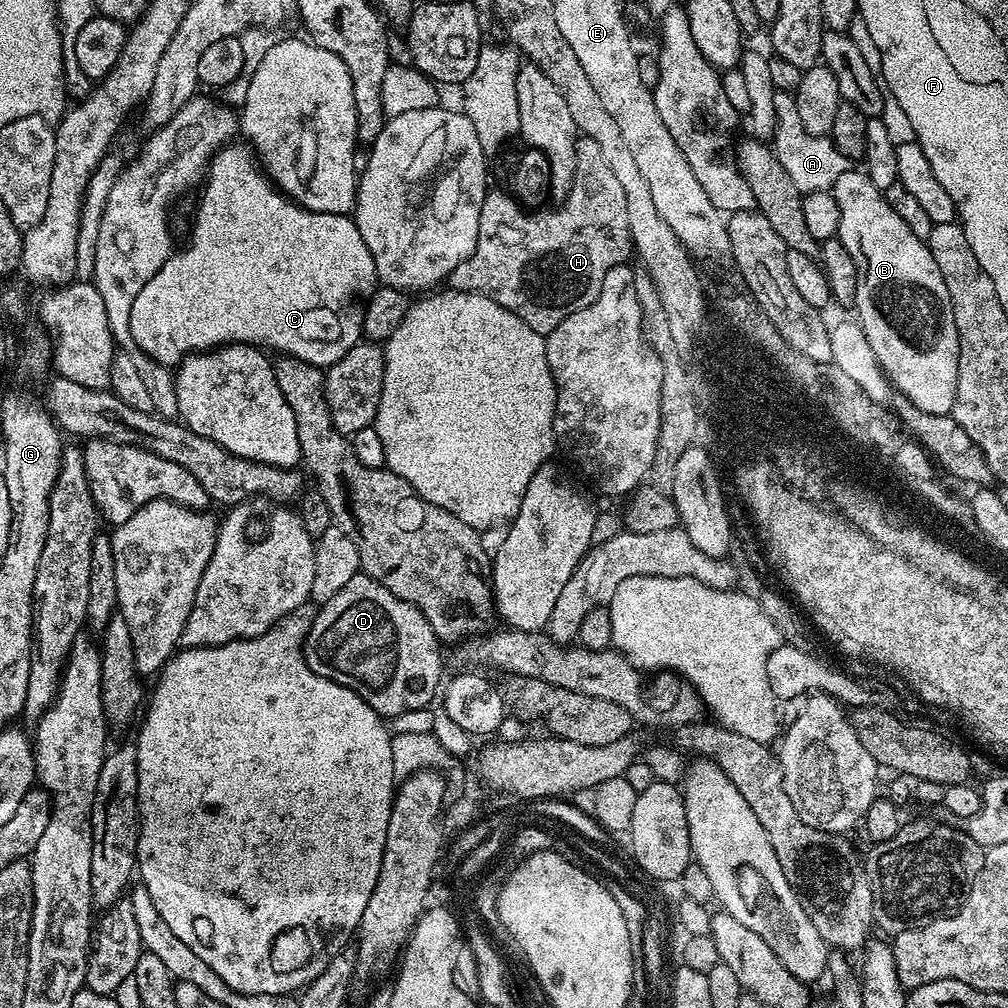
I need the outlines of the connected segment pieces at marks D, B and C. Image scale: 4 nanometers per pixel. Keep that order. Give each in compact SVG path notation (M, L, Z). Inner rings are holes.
M358 574L324 604L319 605L308 636L304 640L304 657L318 674L327 680L338 682L344 688L354 690L385 718L404 716L424 708L432 699L437 699L440 680L441 641L436 639L430 622L410 602L402 602L386 586L374 582L374 578Z
M843 172L830 191L834 202L838 202L840 215L836 236L850 252L850 258L854 258L858 272L854 312L857 312L858 323L866 334L880 371L887 376L891 387L918 406L918 410L926 414L949 415L958 390L958 330L954 326L950 290L946 290L938 262L934 262L926 241L918 238L918 234L894 214L882 189L870 182L867 172Z
M229 142L217 149L207 164L206 179L202 184L204 201L196 208L196 221L192 224L188 245L185 248L177 247L162 268L140 290L130 311L130 334L133 335L139 351L144 352L157 364L167 366L178 366L184 361L185 356L190 356L194 352L206 352L225 344L251 344L264 350L273 348L274 351L280 352L276 354L293 356L296 360L313 364L316 368L327 369L334 362L338 362L342 354L346 354L356 344L361 343L364 330L364 308L378 287L374 258L370 258L370 250L366 250L366 242L362 242L362 234L358 234L358 226L351 215L311 212L301 204L289 200L268 179L251 147L244 142L236 143Z

